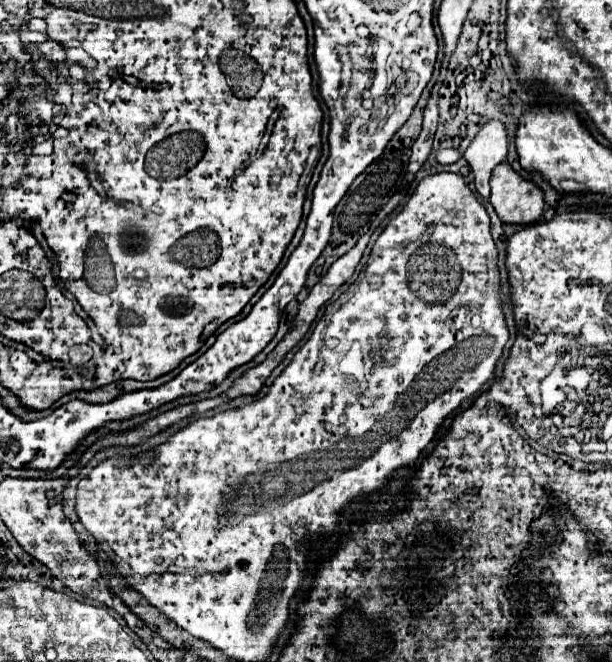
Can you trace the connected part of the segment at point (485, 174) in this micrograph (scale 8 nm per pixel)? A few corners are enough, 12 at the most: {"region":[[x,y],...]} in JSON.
{"region":[[488,121],[464,153],[476,191],[490,197],[490,173],[508,155],[502,121]]}

